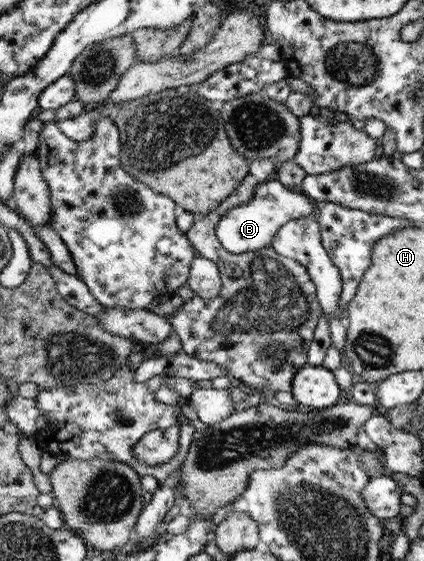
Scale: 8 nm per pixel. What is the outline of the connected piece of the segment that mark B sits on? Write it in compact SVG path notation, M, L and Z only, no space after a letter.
M277 179L266 180L256 187L251 201L229 209L218 221L215 230L219 243L234 254L259 254L271 246L273 237L288 221L301 217L316 217L317 201L302 191L289 190Z

